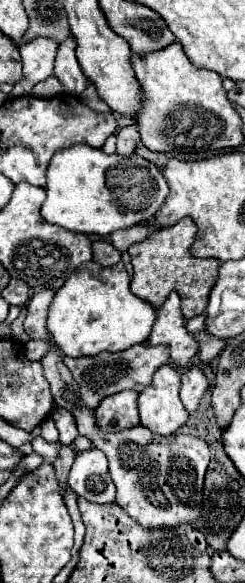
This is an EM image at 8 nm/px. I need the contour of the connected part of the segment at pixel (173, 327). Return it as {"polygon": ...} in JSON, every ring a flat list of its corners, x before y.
{"polygon":[[171,293,169,299,157,309,157,321,147,345,167,345,171,361,179,367,185,367,195,357,197,343,185,329,185,319,181,317,179,305,179,295]]}

